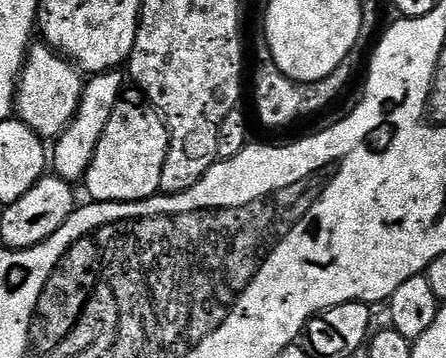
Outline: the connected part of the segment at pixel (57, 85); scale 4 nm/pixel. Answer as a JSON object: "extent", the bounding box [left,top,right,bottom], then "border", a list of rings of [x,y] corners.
{"extent":[16,43,83,139],"border":[[[45,43],[31,44],[25,65],[16,82],[17,120],[23,121],[31,131],[43,139],[57,139],[76,115],[82,102],[83,88],[83,74],[73,61],[55,53]]]}

